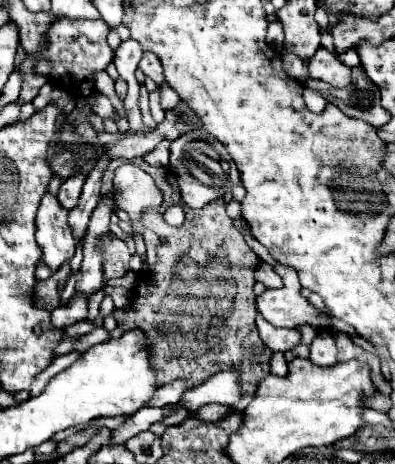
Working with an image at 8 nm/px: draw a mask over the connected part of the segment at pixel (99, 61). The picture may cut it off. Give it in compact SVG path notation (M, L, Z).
M54 19L50 31L48 31L48 41L50 45L46 49L42 49L40 55L34 55L34 57L26 57L22 63L18 63L20 71L24 71L28 77L32 77L32 67L34 67L34 61L36 59L50 59L54 61L52 65L52 73L50 77L32 77L32 79L26 79L22 83L22 91L20 91L20 97L18 97L18 103L32 103L32 99L36 97L36 93L40 91L40 87L46 83L46 81L64 81L66 85L78 89L78 93L84 91L84 97L90 97L92 95L92 87L94 87L94 73L96 71L102 71L114 57L114 51L108 47L106 43L106 35L108 35L108 25L104 23L104 19L96 19L96 21L90 21L90 19Z

